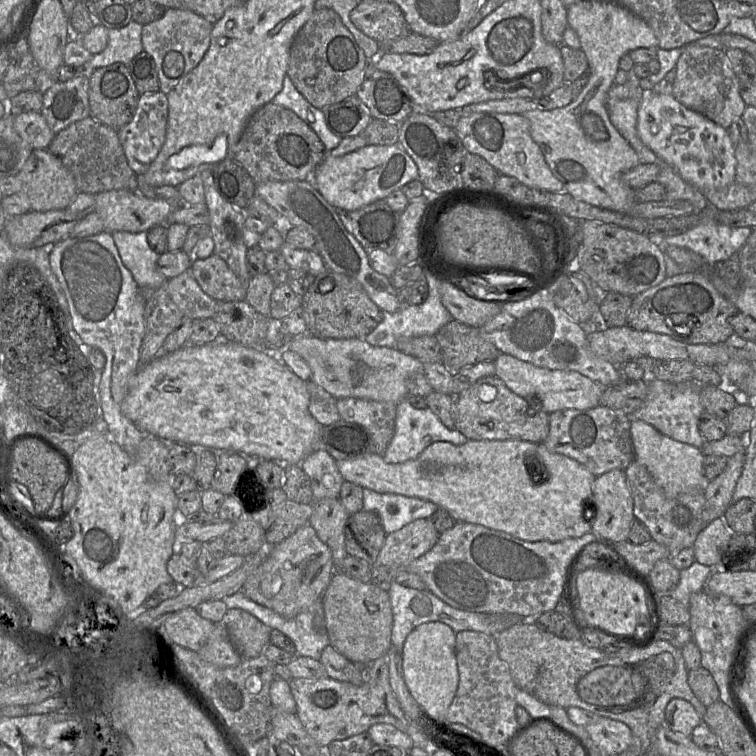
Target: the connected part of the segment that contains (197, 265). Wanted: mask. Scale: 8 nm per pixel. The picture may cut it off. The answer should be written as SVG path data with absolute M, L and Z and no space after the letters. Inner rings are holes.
M216 254L205 259L195 258L189 270L201 290L214 300L245 300L246 286Z

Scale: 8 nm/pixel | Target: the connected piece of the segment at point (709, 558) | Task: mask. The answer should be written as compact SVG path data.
M723 517L714 519L705 525L693 544L695 561L705 566L720 564L733 536Z

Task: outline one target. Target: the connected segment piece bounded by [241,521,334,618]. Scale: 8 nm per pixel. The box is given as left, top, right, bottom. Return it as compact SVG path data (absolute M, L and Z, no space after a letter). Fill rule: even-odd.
M308 521L287 539L271 548L262 564L247 577L241 591L252 601L291 618L322 599L333 574L331 550L321 541Z

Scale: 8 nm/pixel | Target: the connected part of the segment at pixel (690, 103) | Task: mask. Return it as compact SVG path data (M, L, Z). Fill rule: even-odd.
M690 43L681 48L683 50L675 67L676 76L672 95L688 109L702 114L725 129L729 129L736 119L742 118L747 105L740 95L740 82L731 67L725 51L708 46L690 45Z

